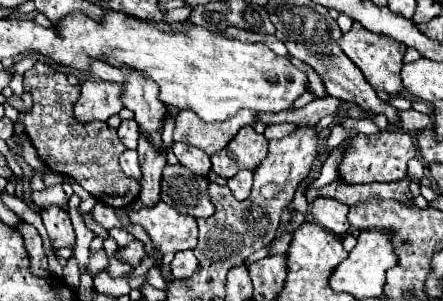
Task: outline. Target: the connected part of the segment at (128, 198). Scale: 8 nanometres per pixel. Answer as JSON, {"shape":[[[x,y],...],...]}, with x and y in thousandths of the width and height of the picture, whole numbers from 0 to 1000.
{"shape":[[[86,203],[52,249],[54,296],[72,312],[74,349],[63,375],[45,375],[41,409],[68,455],[90,528],[113,568],[158,581],[221,668],[248,688],[289,688],[316,641],[316,615],[280,581],[266,522],[284,502],[262,429],[235,405],[181,409],[163,382],[163,349],[181,316],[181,282],[158,282],[149,243]]]}

